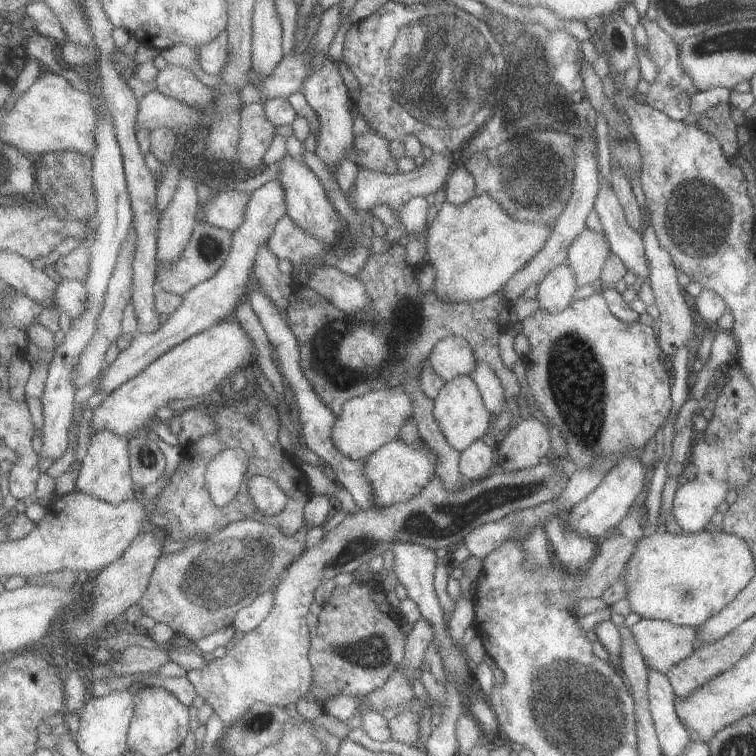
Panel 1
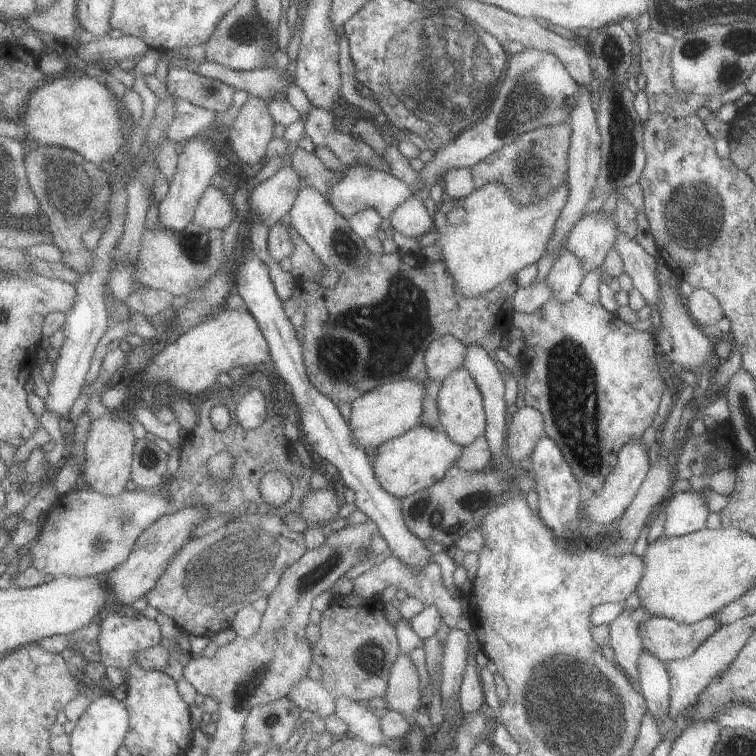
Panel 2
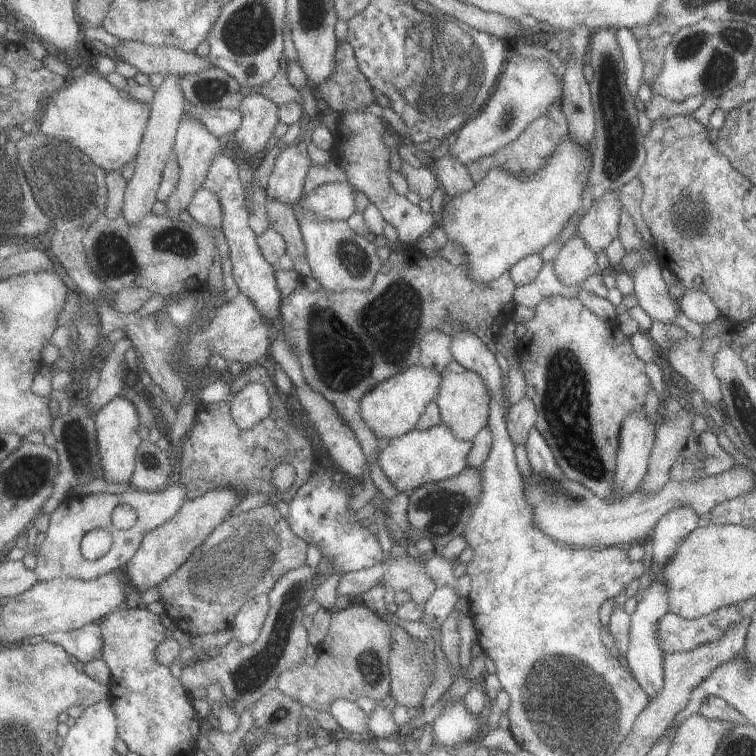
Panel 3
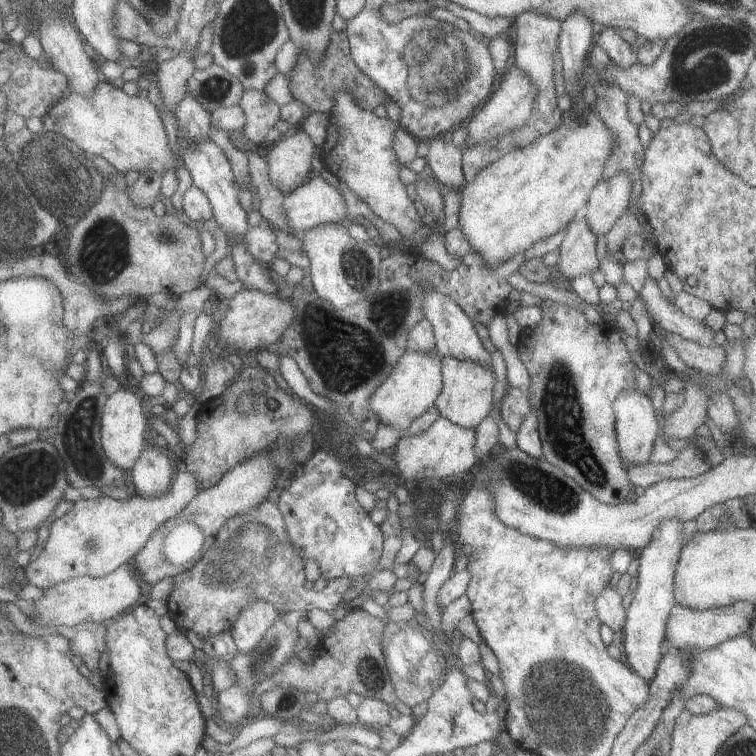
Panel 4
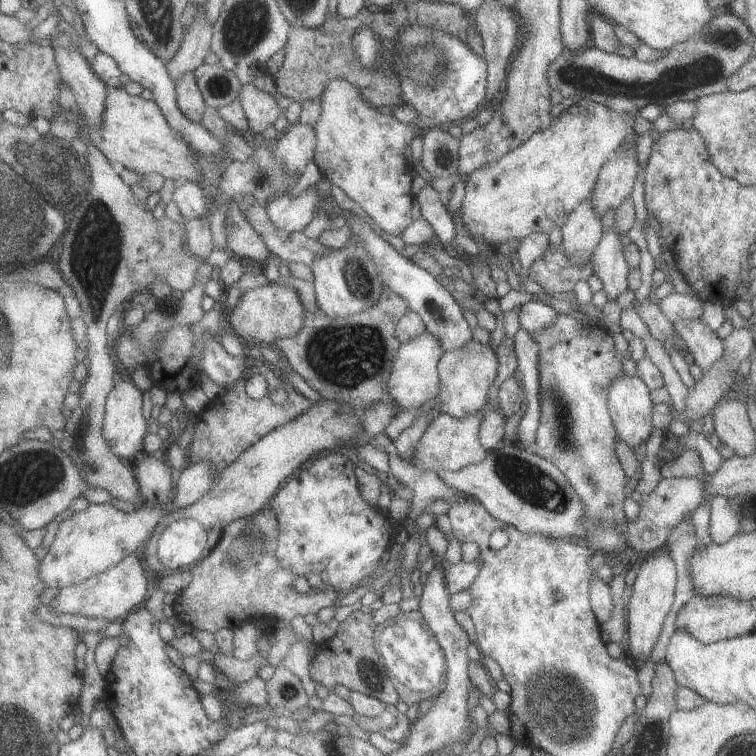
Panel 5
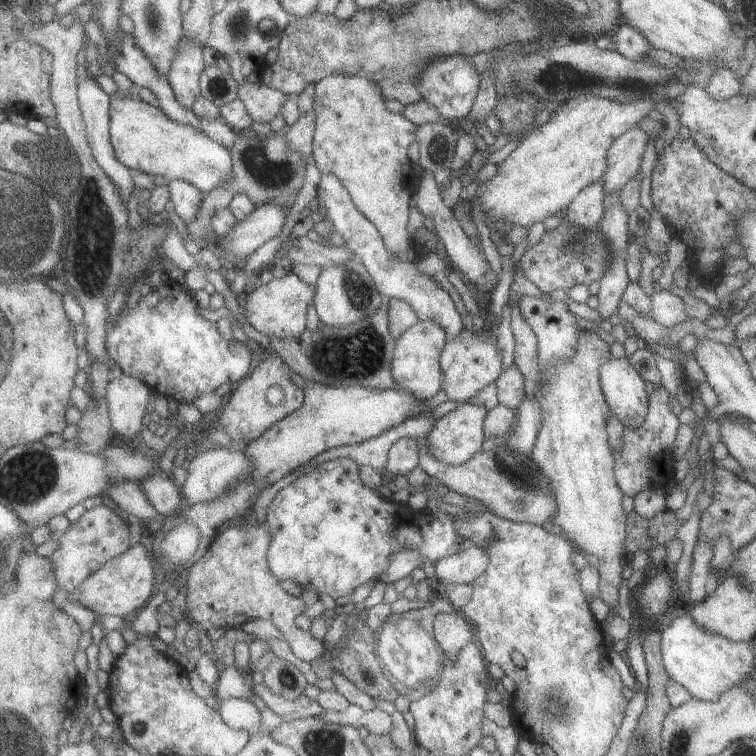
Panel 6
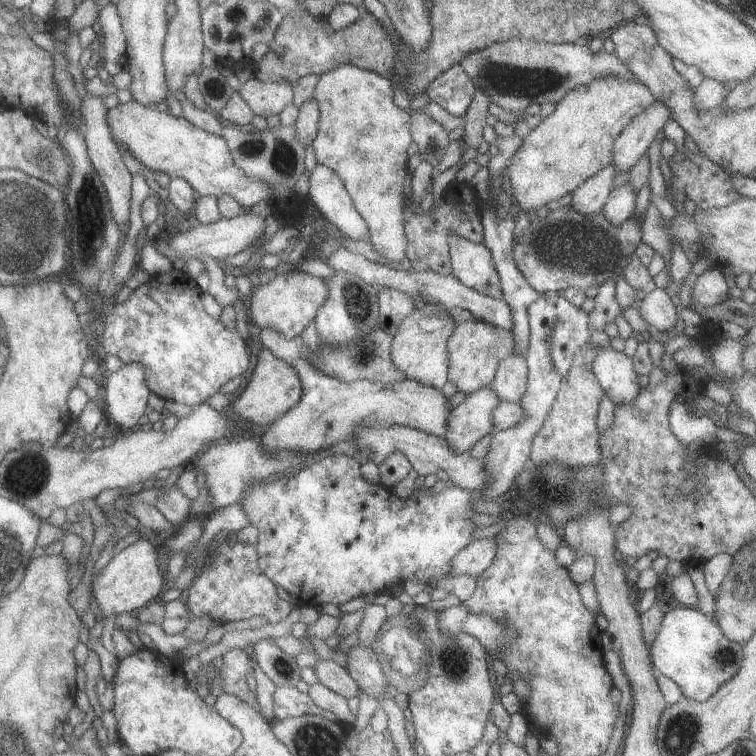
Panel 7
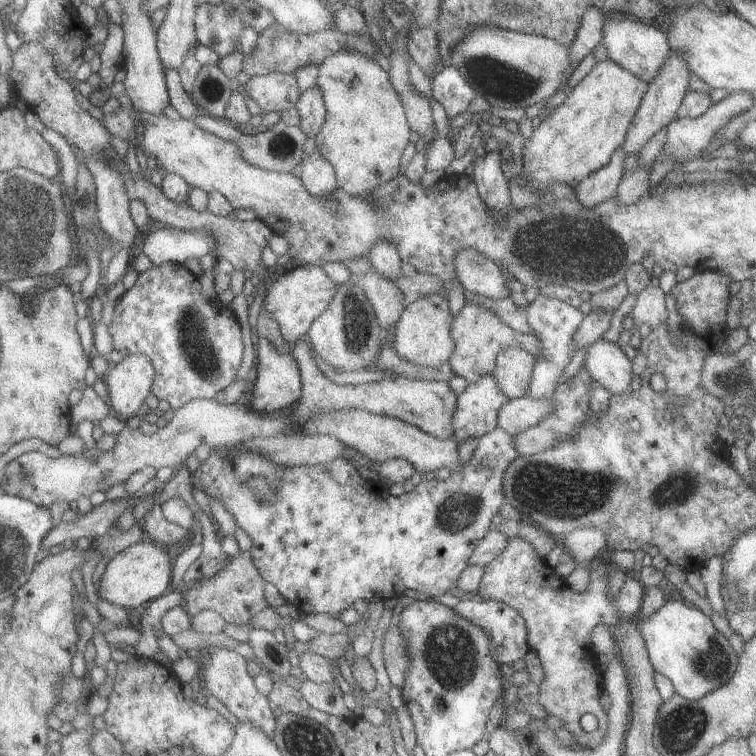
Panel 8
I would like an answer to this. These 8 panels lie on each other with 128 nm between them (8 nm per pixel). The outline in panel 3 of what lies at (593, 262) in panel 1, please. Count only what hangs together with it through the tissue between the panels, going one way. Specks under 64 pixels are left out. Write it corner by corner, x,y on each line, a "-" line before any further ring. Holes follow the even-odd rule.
617,190
604,191
580,220
574,237
584,240
596,254
605,250
618,237
622,212

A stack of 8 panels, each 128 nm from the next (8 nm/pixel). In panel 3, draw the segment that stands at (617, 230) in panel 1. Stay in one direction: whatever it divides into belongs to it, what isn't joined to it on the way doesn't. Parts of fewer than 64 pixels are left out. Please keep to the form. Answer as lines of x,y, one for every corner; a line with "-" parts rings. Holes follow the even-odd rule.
638,251
628,252
622,258
619,270
633,278
634,296
638,299
640,308
652,321
660,321
666,326
674,324
679,313
677,302
669,296
662,278
662,268
655,258
646,262

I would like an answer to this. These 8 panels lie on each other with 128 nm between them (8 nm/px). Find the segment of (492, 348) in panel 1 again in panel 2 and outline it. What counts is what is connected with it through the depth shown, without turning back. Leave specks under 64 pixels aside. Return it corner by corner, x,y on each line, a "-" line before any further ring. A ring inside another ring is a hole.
401,251
392,252
392,254
374,255
371,254
367,264
363,267
363,270
350,269
344,272
338,278
338,282
334,284
334,288
324,288
316,281
309,279
302,279
300,284
294,288
293,294
284,301
284,310
286,317
290,320
290,324
293,324
293,330
298,342
302,346
303,360
307,368
307,376
310,383
327,398
330,398
338,409
340,410
341,416
346,420
350,421
351,416
351,405
355,399
363,396
366,392
371,389
378,387
383,383
390,383
391,381
400,381
404,378
415,379
418,381
425,382
428,380
427,369
425,368
424,358
425,351
430,345
430,342
437,340
445,335
454,336
459,342
462,342
465,346
470,344
481,345
488,353
489,356
497,362
497,366
501,370
502,376
506,377
507,373
510,373
503,364
498,362
495,357
496,348
500,348
501,344
505,342
505,339
512,328
511,319
515,314
515,310
512,305
513,295
516,293
518,286
516,285
513,277
500,282
493,290
486,292
482,295
474,297
463,296
458,290
455,290
454,282
447,272
446,266
443,264
443,260
440,259
438,262
430,262
428,260
412,261
411,257
407,254
403,254

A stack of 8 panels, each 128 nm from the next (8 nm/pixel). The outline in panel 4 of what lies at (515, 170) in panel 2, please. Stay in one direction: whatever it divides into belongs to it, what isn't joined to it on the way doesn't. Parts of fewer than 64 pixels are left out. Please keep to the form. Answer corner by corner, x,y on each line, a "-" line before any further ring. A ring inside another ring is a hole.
522,12
515,16
516,23
516,44
514,44
514,66
530,76
532,84
538,90
538,96
534,98
534,110
528,122
518,128
516,132
506,132
504,136
496,140
486,140
482,144
474,144
466,148
462,154
462,168
465,180
470,182
474,176
486,168
489,164
502,158
507,152
522,148
538,140
539,136
554,132
562,122
562,111
556,104
557,93
554,90
554,58
556,58
558,37
561,31
561,20
554,20
552,16
542,16
538,12

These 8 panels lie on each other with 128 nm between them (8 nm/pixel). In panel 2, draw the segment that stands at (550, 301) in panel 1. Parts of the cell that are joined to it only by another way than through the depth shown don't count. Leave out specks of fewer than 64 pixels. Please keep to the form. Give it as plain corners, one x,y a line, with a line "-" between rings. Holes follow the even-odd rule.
568,250
555,257
549,271
546,280
552,292
551,297
560,301
570,301
577,295
586,276
583,272
583,263

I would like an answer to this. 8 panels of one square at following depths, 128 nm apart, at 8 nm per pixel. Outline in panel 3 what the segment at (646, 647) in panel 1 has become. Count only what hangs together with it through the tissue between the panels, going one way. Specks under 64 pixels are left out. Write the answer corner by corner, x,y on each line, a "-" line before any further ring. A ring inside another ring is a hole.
737,605
721,607
696,619
686,619
668,612
658,620
658,645
664,653
690,651
719,640
742,618

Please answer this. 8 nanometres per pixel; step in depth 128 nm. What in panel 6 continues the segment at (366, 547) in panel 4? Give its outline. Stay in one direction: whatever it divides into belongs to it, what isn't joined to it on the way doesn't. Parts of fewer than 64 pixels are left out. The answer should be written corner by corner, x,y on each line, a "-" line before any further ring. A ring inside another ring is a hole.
346,457
324,461
279,490
267,505
264,524
273,534
267,560
278,580
294,580
303,589
328,594
336,600
374,578
380,580
390,564
390,558
400,550
418,552
427,564
435,564
461,550
463,538
454,528
455,516
444,514
438,508
434,512
427,508
414,510
407,504
378,496
376,489
371,490
362,484
358,465

